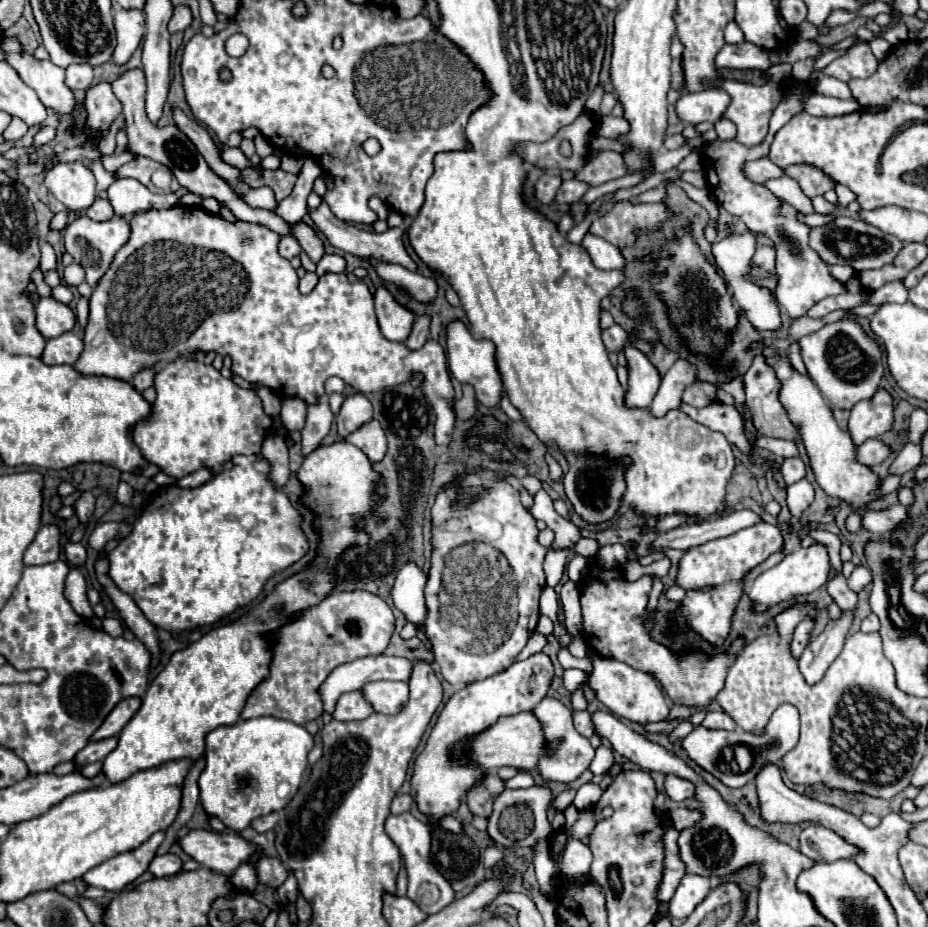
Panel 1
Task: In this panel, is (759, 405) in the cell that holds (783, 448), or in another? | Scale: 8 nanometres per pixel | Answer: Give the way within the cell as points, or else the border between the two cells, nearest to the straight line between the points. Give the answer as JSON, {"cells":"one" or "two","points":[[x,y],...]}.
{"cells":"two","points":[[745,402],[751,411],[753,426],[756,426],[756,429],[762,435],[776,439],[794,440]]}

